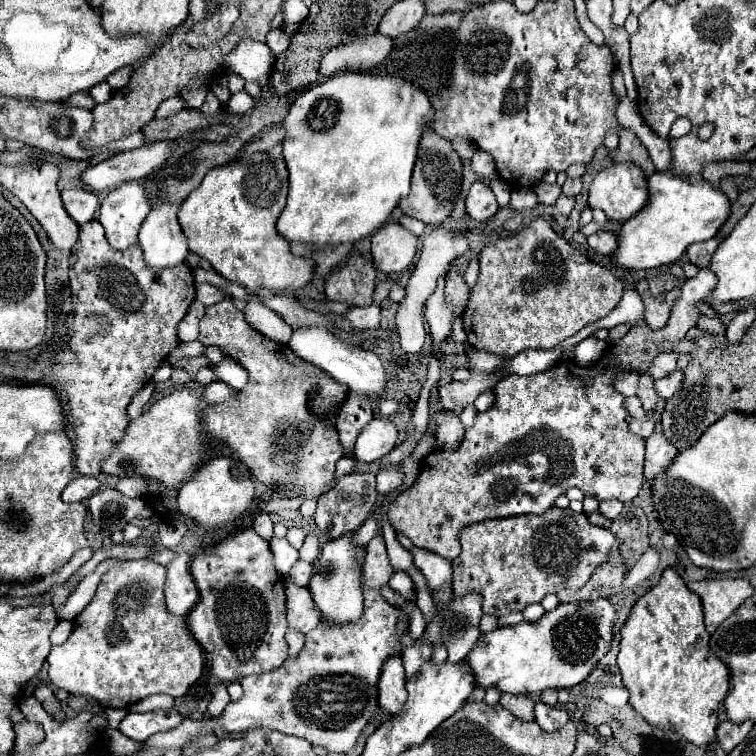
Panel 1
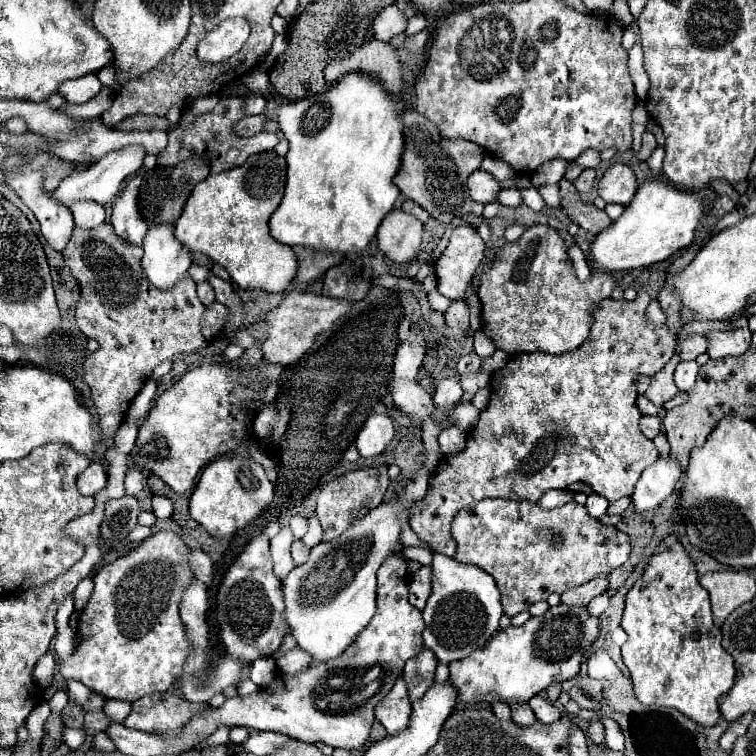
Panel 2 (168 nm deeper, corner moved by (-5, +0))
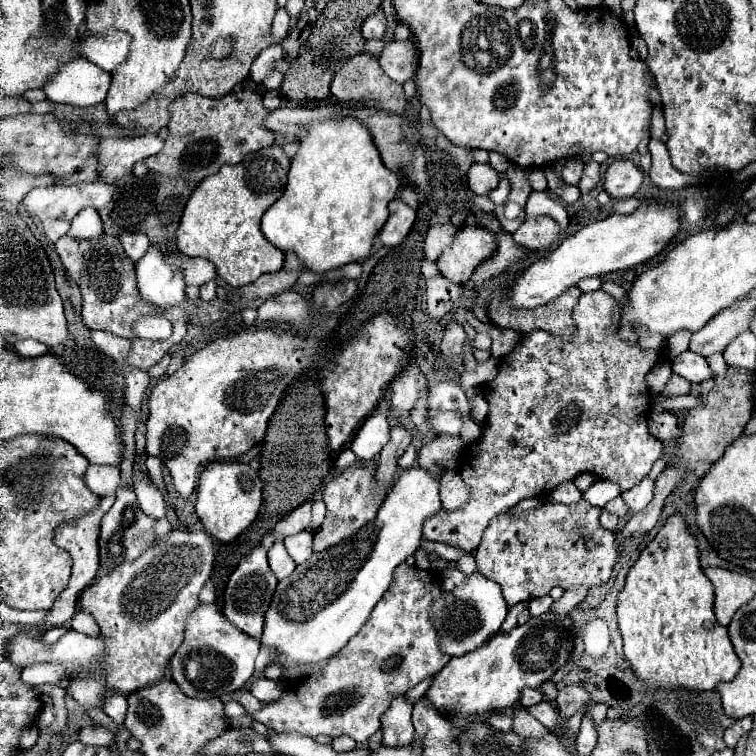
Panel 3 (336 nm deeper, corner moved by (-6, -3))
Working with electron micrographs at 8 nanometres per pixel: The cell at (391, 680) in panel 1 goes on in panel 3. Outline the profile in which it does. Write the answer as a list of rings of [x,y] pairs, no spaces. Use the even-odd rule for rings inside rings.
[[[397,697],[387,713],[383,713],[381,729],[385,747],[407,747],[413,741],[411,705],[405,701],[405,697]]]

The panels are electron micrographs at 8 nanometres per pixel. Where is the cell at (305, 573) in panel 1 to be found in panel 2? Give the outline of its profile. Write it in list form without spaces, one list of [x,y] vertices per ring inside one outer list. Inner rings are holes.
[[[300,540],[294,542],[292,546],[292,560],[294,560],[294,566],[302,566],[310,556],[310,550],[306,550],[306,546],[302,546]]]

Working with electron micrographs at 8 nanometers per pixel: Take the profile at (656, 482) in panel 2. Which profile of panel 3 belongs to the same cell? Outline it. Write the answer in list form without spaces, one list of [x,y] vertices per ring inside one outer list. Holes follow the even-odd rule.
[[[645,477],[637,487],[621,493],[621,497],[629,505],[631,513],[641,513],[649,505],[649,501],[653,499],[653,485],[655,485],[655,481]]]

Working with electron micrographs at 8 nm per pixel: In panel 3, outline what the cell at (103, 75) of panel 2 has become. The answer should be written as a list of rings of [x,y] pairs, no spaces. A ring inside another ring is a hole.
[[[107,29],[99,35],[87,35],[81,39],[83,57],[91,63],[99,65],[101,69],[113,71],[119,63],[123,63],[129,55],[131,37],[125,31]]]

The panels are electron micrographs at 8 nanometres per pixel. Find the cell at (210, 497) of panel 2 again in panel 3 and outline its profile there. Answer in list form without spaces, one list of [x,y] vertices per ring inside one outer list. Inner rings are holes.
[[[217,461],[203,469],[197,489],[195,511],[205,525],[205,531],[211,533],[217,541],[229,543],[241,531],[245,531],[257,517],[261,507],[261,481],[257,473],[245,463],[225,463]]]

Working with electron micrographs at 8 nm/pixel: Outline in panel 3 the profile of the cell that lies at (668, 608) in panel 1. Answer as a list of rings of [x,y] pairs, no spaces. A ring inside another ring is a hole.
[[[683,513],[671,515],[663,527],[659,527],[655,539],[647,543],[639,559],[633,563],[625,577],[625,587],[617,597],[619,631],[623,635],[625,659],[635,669],[637,677],[649,687],[661,687],[661,679],[683,679],[681,685],[693,691],[715,689],[721,681],[729,681],[739,671],[739,657],[727,635],[727,627],[719,625],[713,613],[713,585],[705,577],[699,565],[697,539],[687,527]]]

